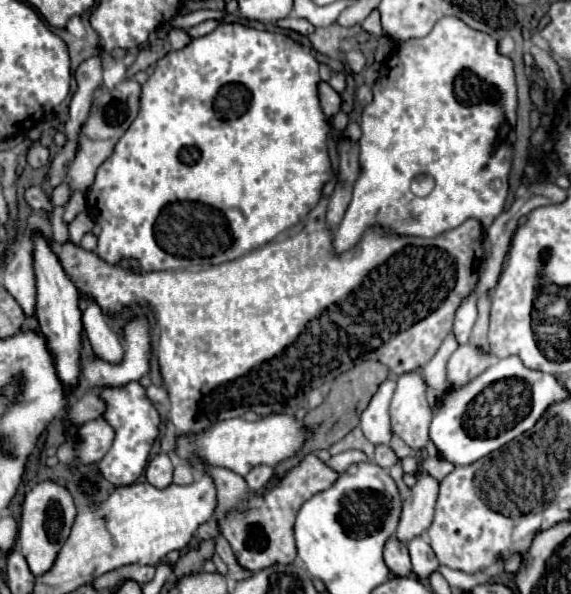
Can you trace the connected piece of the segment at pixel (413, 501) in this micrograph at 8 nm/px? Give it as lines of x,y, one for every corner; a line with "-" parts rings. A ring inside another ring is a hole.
428,473
416,475
416,485
412,487
412,495
404,499
404,507
400,513
400,523
396,537
400,541
410,541
412,537
422,535
434,517
434,503
438,495
438,481

